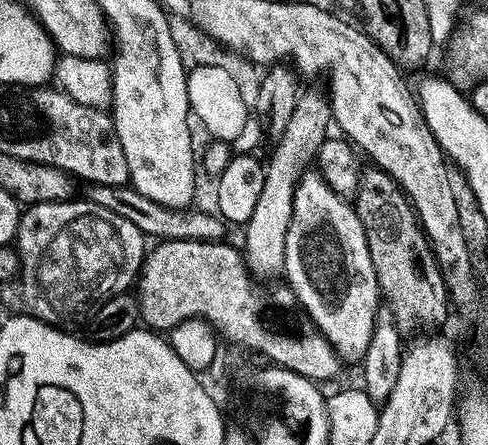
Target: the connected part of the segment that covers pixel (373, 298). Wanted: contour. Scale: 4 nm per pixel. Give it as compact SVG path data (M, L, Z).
M357 239L357 257L349 259L349 273L353 273L353 281L351 281L351 287L349 287L339 311L333 311L331 315L327 315L327 319L321 319L321 311L315 311L315 307L310 307L306 313L317 325L320 333L331 342L331 346L339 354L340 360L355 359L355 361L359 361L366 355L367 346L371 343L375 332L377 326L375 318L379 315L379 303L381 307L381 292L373 269L373 257L369 257L369 245L365 244L364 247L361 247L359 239Z

